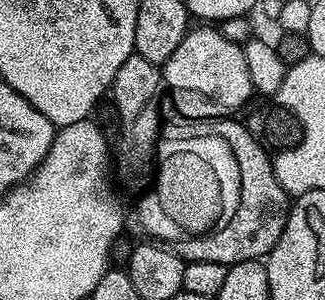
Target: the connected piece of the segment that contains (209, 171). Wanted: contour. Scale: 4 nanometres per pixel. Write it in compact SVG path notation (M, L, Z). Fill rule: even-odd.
M177 144L167 146L167 152L167 158L156 156L155 177L145 194L145 210L137 214L138 222L145 224L149 233L146 235L165 244L176 244L184 238L200 238L232 218L241 199L239 164L234 154L229 150L215 152L211 160L207 160L203 154Z

